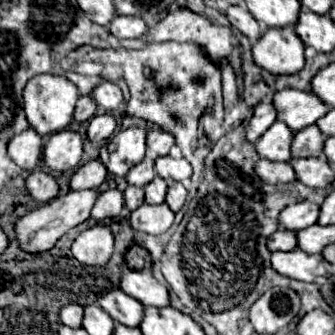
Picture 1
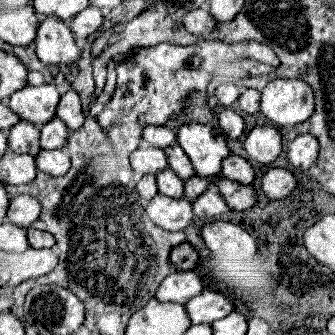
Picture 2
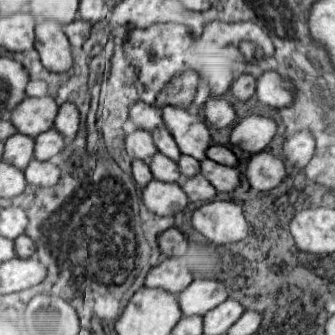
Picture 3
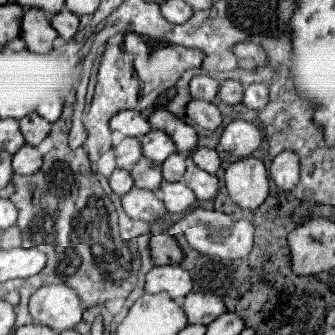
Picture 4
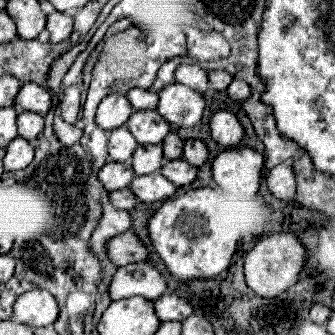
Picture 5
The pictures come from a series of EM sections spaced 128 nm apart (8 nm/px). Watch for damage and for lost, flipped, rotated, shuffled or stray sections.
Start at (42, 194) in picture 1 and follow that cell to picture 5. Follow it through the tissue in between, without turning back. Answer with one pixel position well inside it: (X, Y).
(237, 170)

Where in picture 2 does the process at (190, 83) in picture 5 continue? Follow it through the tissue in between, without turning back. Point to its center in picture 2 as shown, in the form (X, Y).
(227, 93)

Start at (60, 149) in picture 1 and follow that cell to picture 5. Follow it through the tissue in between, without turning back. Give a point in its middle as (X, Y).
(225, 129)

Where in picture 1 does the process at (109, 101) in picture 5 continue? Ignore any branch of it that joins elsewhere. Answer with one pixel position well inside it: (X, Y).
(159, 143)

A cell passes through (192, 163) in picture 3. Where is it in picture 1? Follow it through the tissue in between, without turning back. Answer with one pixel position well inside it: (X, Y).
(134, 195)

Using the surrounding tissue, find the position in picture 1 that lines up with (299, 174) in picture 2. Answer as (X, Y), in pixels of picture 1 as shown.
(34, 180)

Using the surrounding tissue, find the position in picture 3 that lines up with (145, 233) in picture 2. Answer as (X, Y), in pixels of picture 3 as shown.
(149, 224)

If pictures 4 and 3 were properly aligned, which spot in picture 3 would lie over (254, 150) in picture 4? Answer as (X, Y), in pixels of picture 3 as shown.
(261, 140)

